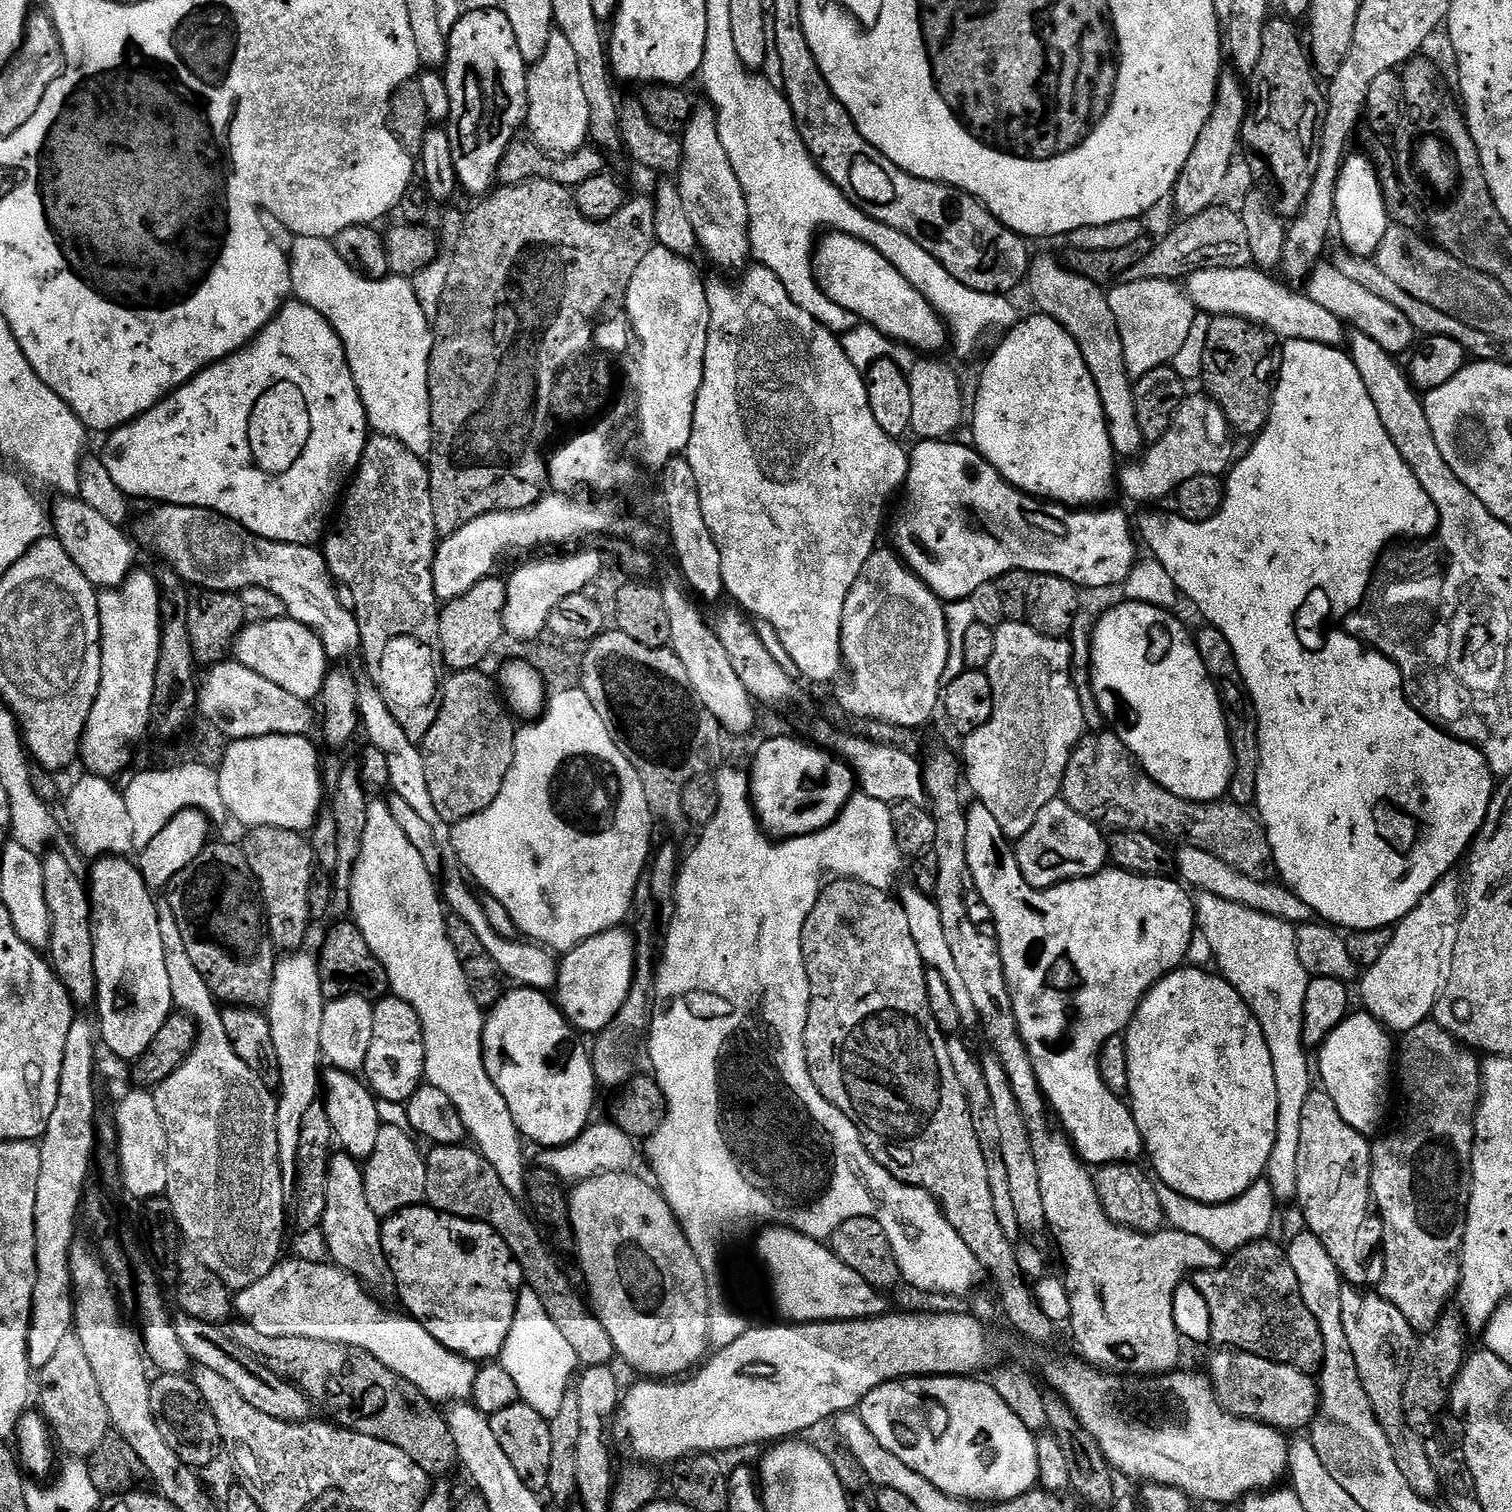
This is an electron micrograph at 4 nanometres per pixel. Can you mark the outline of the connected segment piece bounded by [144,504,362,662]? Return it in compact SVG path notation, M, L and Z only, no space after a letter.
M177 504L153 508L156 509L144 524L144 536L156 547L163 563L173 568L185 584L196 590L237 594L248 588L271 590L286 602L287 619L302 622L320 635L329 661L344 660L351 652L361 651L356 613L340 601L323 551L306 544L267 540L208 508L187 508Z

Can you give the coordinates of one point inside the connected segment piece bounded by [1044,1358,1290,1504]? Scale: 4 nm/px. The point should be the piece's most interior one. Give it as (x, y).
(1170, 1429)

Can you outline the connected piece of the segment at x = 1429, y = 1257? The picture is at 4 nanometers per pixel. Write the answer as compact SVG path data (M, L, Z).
M1425 1022L1414 1026L1414 1030L1403 1033L1398 1040L1398 1084L1404 1087L1404 1096L1408 1099L1408 1121L1401 1132L1392 1132L1385 1140L1377 1139L1372 1150L1372 1198L1374 1208L1380 1211L1384 1219L1384 1289L1382 1295L1394 1306L1413 1310L1424 1304L1428 1312L1439 1313L1440 1304L1448 1300L1448 1291L1460 1287L1460 1251L1464 1245L1464 1235L1468 1225L1468 1203L1472 1197L1472 1148L1476 1144L1476 1110L1480 1106L1482 1091L1482 1064L1473 1049L1460 1043L1451 1036L1442 1025Z

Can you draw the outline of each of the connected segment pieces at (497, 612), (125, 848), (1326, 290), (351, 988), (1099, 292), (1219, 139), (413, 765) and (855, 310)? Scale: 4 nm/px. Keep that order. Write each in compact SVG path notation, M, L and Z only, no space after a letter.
M487 576L482 582L470 586L466 594L447 601L440 610L440 649L444 663L449 669L467 672L481 667L480 664L496 648L500 639L505 639L504 611L507 608L507 583Z
M87 773L73 786L66 798L66 818L72 840L79 852L90 857L90 860L96 860L106 855L126 856L134 850L134 825L131 822L131 815L127 811L123 793L118 788L116 790L111 784L113 783L107 777Z
M1317 264L1307 281L1306 294L1314 302L1318 302L1318 306L1326 306L1326 310L1330 310L1330 314L1344 321L1345 325L1352 327L1353 324L1356 332L1374 338L1374 342L1378 342L1382 350L1393 354L1401 354L1400 352L1404 351L1407 353L1417 343L1416 328L1410 324L1410 318L1406 318L1406 314L1398 310L1398 306L1390 306L1390 302L1378 298L1378 294L1370 294L1370 290L1366 290L1364 284L1356 281L1355 275L1348 273L1347 276L1342 269L1335 268L1332 264Z
M336 922L336 925L329 930L320 952L318 951L318 963L320 985L325 1001L357 996L375 1002L389 995L386 970L382 966L382 962L378 962L378 958L374 958L374 950L370 950L370 946L366 946L366 938L362 938L362 930L355 922Z
M1040 256L1031 261L1028 266L1028 275L1026 277L1026 288L1032 291L1032 300L1037 304L1039 311L1045 316L1054 318L1065 330L1074 338L1074 342L1078 342L1078 346L1082 350L1082 358L1086 358L1086 366L1090 370L1090 374L1094 378L1094 382L1098 386L1098 394L1102 398L1102 406L1105 414L1108 415L1108 429L1110 430L1110 438L1113 446L1116 447L1117 453L1124 452L1128 458L1136 458L1145 451L1146 437L1144 431L1140 429L1138 422L1138 410L1136 409L1136 389L1134 387L1133 377L1128 374L1126 366L1126 358L1122 350L1122 338L1120 331L1116 325L1114 314L1110 310L1110 302L1108 301L1108 292L1103 287L1094 282L1090 282L1090 278L1082 278L1082 274L1078 274L1069 268L1067 263L1055 260L1052 256Z
M1221 71L1212 113L1206 126L1202 126L1202 134L1198 134L1198 142L1194 142L1194 150L1190 150L1190 158L1186 158L1186 166L1174 189L1174 201L1181 217L1197 216L1215 205L1230 164L1241 151L1244 121L1250 115L1250 100L1244 97L1240 83L1241 77L1235 71Z
M374 686L367 687L360 688L360 722L363 735L368 735L367 743L371 747L382 750L382 754L386 754L386 764L390 766L391 791L397 796L406 798L406 802L410 802L410 806L414 806L418 818L422 818L422 822L427 822L430 825L430 830L434 830L434 842L438 842L438 850L442 850L442 862L444 863L442 896L447 907L467 922L470 930L474 930L474 934L478 934L478 938L482 938L482 946L486 946L486 950L490 950L490 958L494 958L494 962L500 967L501 974L513 985L541 990L555 989L558 960L549 949L535 942L525 942L520 938L515 940L502 938L502 934L498 934L498 930L494 930L494 926L490 926L484 913L483 903L478 896L476 900L475 894L467 888L470 880L464 869L461 868L460 859L454 850L452 825L447 824L442 818L442 814L438 814L438 810L434 808L434 798L430 796L430 785L426 782L426 762L423 751L418 747L417 741L406 738L406 730L402 730L402 726L398 726L394 714L390 714L378 689Z
M829 231L819 237L812 253L812 269L816 275L816 285L835 304L842 306L853 317L860 316L856 318L865 324L871 324L879 332L886 334L891 340L895 340L897 344L903 344L920 354L940 354L944 343L949 343L948 326L932 309L930 302L926 302L926 298L922 298L922 294L918 294L916 286L906 282L906 278L902 278L902 274L898 274L896 267L885 258L883 252L874 250L874 246L845 232Z

